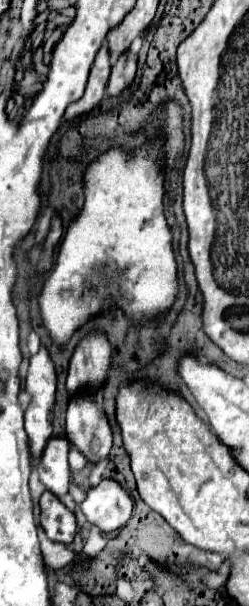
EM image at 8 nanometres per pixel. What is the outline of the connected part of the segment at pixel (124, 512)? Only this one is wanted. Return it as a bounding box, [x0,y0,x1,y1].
[79,478,133,532]

